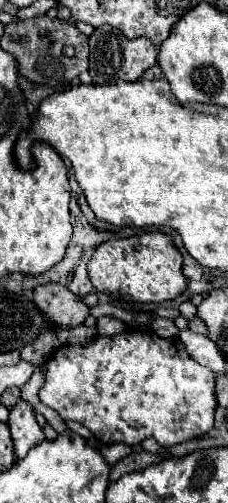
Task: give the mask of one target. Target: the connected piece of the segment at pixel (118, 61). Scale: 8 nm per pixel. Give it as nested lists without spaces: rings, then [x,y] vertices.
[[[109,25],[97,27],[93,31],[93,35],[89,37],[89,48],[89,75],[97,85],[111,85],[111,83],[117,83],[119,79],[137,81],[143,75],[143,71],[147,71],[157,61],[157,49],[149,39],[145,37],[127,39],[121,31]]]

